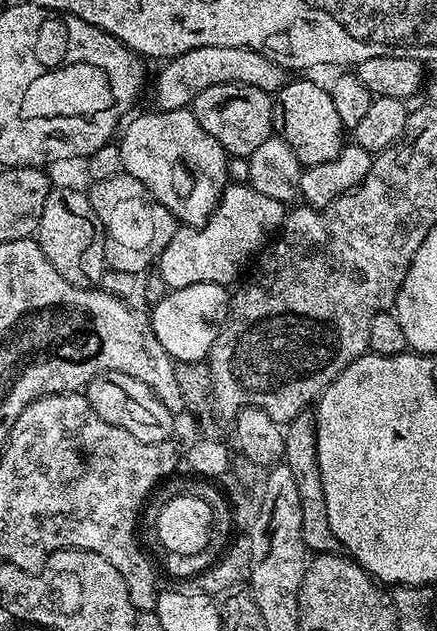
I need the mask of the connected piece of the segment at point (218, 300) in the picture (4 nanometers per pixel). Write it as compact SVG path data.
M194 283L194 287L182 287L165 292L164 298L151 306L150 320L152 330L166 347L173 362L203 362L208 352L214 347L221 329L228 320L230 293L225 286L218 283Z

